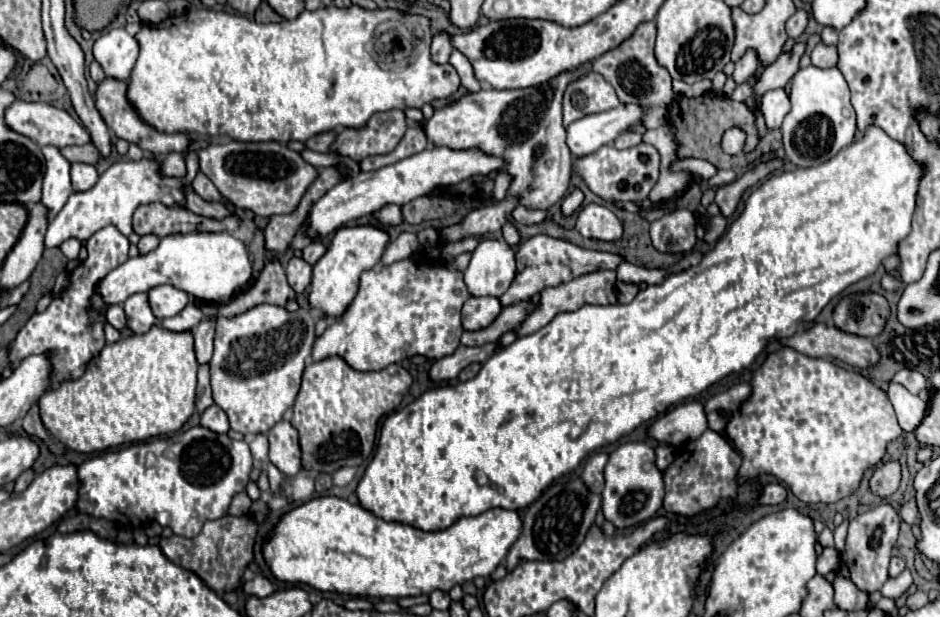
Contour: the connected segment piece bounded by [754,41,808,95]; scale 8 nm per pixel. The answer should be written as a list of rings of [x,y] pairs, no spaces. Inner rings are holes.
[[[796,41],[794,47],[788,53],[782,53],[776,63],[766,67],[762,71],[760,81],[754,85],[756,95],[764,95],[770,89],[782,89],[786,83],[794,77],[794,73],[800,69],[800,57],[806,53],[808,43],[806,41]]]

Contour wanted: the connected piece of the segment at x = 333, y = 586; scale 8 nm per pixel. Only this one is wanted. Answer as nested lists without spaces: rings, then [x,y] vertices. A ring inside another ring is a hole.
[[[326,495],[310,499],[284,513],[262,543],[262,557],[278,581],[306,583],[318,591],[352,597],[416,597],[436,589],[450,591],[454,585],[472,581],[478,575],[488,577],[498,563],[504,561],[510,545],[518,539],[520,529],[522,521],[516,511],[490,509],[478,517],[460,517],[444,531],[422,531],[406,523],[384,521],[364,511],[360,505]]]

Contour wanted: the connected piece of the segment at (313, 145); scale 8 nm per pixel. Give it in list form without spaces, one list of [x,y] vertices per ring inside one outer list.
[[[326,131],[326,133],[320,133],[320,135],[314,135],[306,141],[306,147],[310,151],[318,151],[318,153],[328,153],[332,143],[334,143],[334,137],[336,133],[334,131]]]

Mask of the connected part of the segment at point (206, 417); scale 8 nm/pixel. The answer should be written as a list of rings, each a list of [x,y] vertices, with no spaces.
[[[212,405],[208,407],[202,417],[200,417],[200,425],[214,431],[214,433],[226,433],[230,429],[228,425],[228,417],[222,409],[218,409],[218,405]]]

